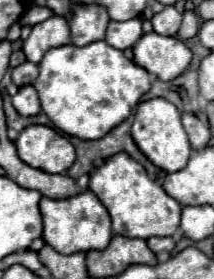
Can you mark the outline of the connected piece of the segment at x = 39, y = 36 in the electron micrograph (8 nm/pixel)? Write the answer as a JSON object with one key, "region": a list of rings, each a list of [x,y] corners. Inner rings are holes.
{"region":[[[51,16],[47,22],[39,22],[33,26],[29,38],[23,42],[23,52],[29,62],[39,62],[43,54],[51,48],[65,46],[71,42],[71,30],[67,26],[67,18]]]}

